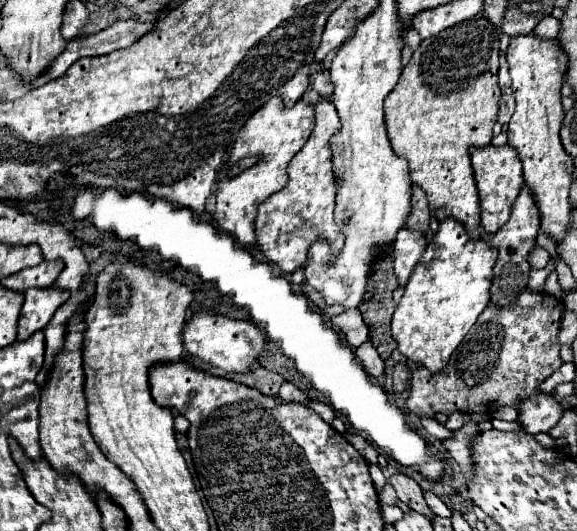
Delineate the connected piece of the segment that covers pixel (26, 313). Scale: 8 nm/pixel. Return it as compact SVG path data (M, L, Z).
M56 286L48 288L28 288L24 292L26 300L20 312L20 322L18 322L18 340L30 338L34 332L42 330L48 322L50 316L56 312L62 300L68 298L66 292L60 292Z

